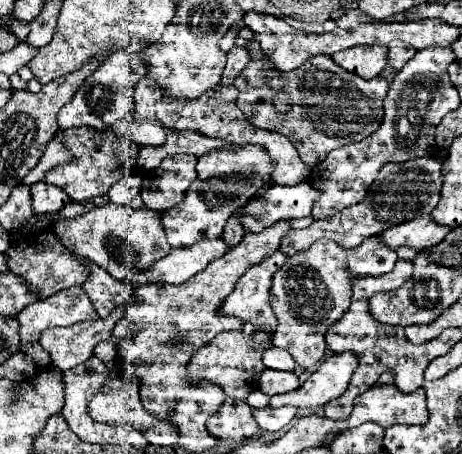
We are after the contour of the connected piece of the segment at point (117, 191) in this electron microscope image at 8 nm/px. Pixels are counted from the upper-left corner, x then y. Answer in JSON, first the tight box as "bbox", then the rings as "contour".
{"bbox":[107,175,141,205],"contour":[[[129,175],[129,177],[123,177],[119,183],[115,183],[111,187],[107,197],[109,197],[109,203],[129,205],[129,201],[133,197],[137,197],[139,191],[141,191],[141,177],[139,175]]]}

